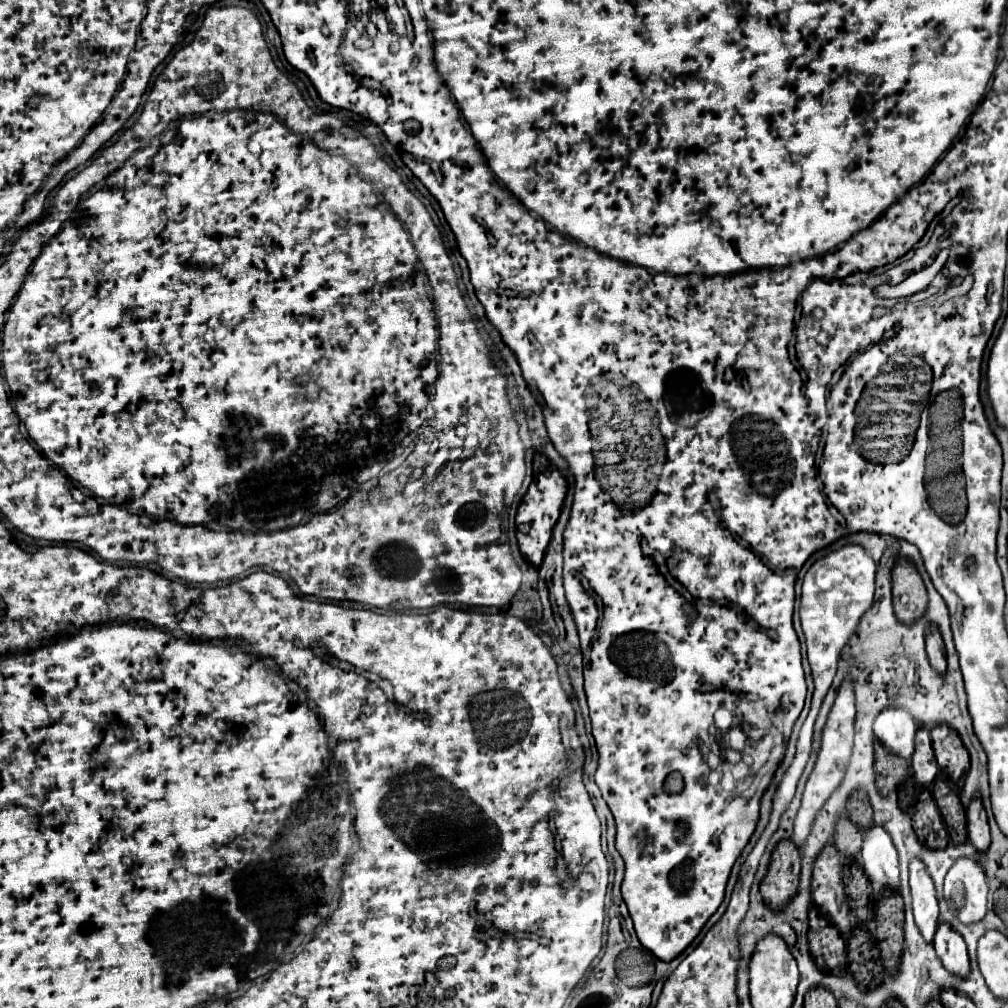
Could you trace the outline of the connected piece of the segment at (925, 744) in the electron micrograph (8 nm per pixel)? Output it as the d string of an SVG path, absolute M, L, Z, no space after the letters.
M918 729L916 733L916 751L912 755L912 767L914 767L914 779L924 789L930 789L938 775L938 763L934 759L930 733L926 729Z

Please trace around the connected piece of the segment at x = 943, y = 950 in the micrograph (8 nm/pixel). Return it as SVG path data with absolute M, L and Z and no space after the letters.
M938 923L938 931L936 931L932 943L934 943L936 955L940 957L944 969L948 969L950 973L960 975L964 979L964 975L968 975L968 971L970 971L970 961L968 961L966 943L960 937L960 933L950 929L950 925L946 925L946 923Z

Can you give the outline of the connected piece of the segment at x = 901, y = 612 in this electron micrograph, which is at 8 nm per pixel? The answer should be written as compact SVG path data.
M900 559L892 569L892 595L896 617L900 617L902 623L914 623L924 615L928 593L922 577L906 559Z

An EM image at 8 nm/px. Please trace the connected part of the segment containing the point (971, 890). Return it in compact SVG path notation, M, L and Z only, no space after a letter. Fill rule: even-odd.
M960 859L952 867L952 877L962 881L964 885L964 897L966 903L958 911L958 919L962 925L972 925L984 919L986 915L986 897L988 897L988 885L984 869L974 859Z

